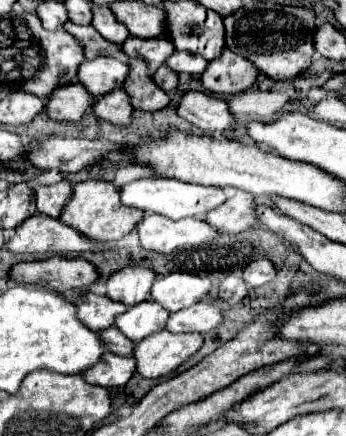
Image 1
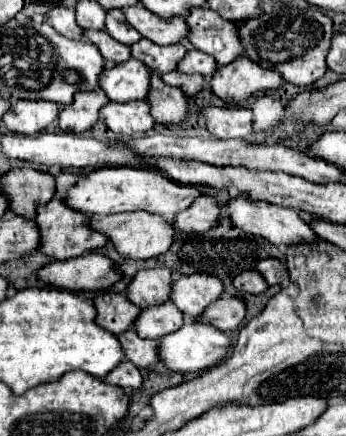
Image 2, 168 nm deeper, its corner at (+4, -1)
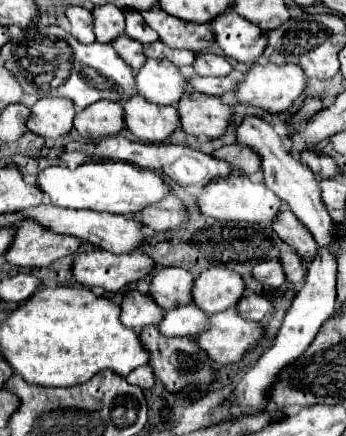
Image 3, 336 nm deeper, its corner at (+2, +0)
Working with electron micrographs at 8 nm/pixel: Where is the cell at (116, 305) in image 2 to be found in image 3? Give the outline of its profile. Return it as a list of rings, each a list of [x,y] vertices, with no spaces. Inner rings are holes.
[[[128,290],[122,300],[122,322],[128,328],[142,330],[150,324],[160,324],[164,318],[164,308],[152,300],[150,294],[140,294],[138,290]]]

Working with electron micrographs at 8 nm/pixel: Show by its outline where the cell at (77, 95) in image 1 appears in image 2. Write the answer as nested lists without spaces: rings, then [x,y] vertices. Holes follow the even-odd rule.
[[[96,89],[94,93],[76,93],[70,105],[64,105],[58,113],[58,125],[62,131],[82,133],[88,131],[98,121],[98,111],[108,103],[104,91]]]

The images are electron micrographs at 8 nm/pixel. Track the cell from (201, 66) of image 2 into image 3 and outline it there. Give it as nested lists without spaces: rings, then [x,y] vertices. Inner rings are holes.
[[[200,54],[194,62],[194,70],[198,76],[228,76],[234,68],[220,54]]]

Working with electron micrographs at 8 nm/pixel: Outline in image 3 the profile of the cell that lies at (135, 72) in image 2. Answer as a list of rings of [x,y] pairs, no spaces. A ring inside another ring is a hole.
[[[148,60],[136,74],[136,92],[154,104],[176,106],[186,94],[188,80],[168,60]]]

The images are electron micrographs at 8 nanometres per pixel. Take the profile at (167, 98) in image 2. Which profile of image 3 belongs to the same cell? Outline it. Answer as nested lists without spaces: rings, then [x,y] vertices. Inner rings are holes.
[[[200,92],[186,94],[178,104],[182,130],[196,138],[222,138],[234,120],[232,104]]]

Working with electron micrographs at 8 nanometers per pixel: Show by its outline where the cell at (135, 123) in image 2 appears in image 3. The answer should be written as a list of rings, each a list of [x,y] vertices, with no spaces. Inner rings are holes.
[[[136,94],[124,104],[126,126],[142,142],[164,142],[176,128],[180,118],[176,106],[158,106]]]

